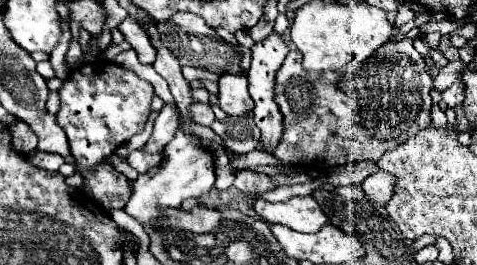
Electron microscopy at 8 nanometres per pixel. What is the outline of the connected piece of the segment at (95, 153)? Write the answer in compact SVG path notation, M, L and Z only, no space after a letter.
M97 60L71 72L65 86L59 90L59 96L61 108L57 112L57 124L69 138L77 168L91 170L103 162L107 154L123 146L131 136L143 132L153 98L153 86L131 70L125 70L113 62Z

